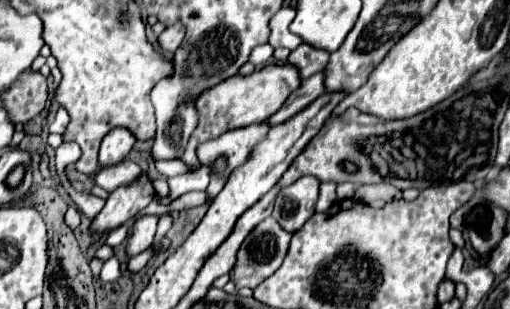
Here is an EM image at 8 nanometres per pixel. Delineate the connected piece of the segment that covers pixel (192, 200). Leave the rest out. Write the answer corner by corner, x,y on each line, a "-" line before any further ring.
190,191
184,193
182,197
178,197
174,203
170,203
172,211
182,211
182,209
192,209
192,207
200,207
206,201
206,193
204,191

